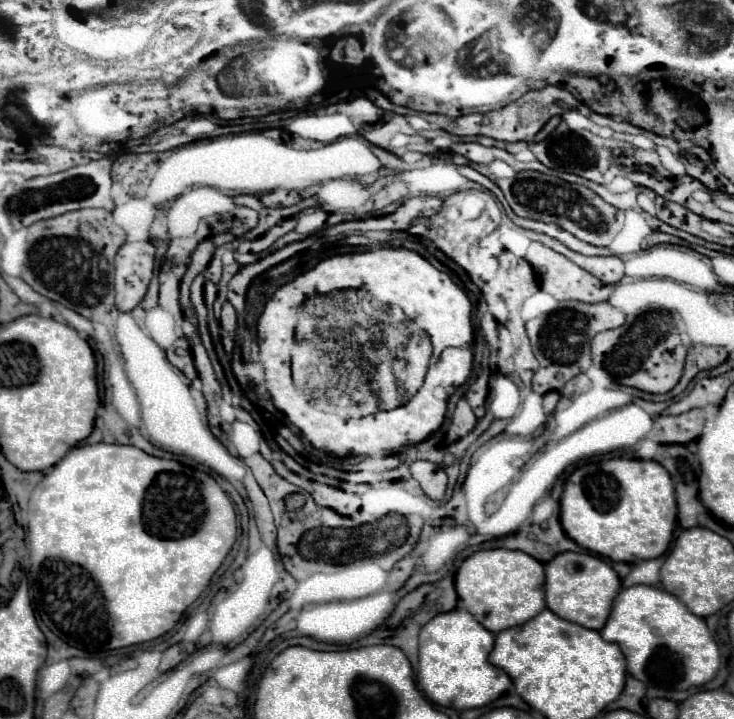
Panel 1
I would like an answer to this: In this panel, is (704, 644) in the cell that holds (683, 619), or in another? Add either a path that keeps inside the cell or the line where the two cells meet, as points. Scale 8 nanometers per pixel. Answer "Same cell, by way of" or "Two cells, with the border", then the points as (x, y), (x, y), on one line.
Same cell, by way of (687, 636)

